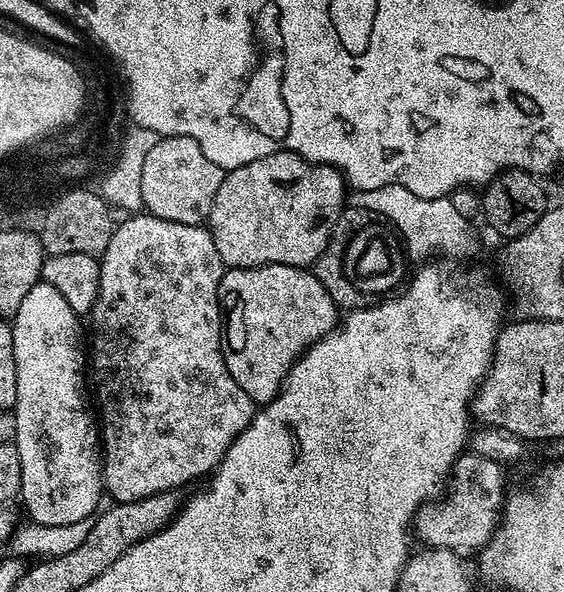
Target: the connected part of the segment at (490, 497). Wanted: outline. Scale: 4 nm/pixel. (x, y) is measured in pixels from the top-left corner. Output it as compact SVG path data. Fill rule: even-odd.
M465 451L452 464L446 492L439 499L416 510L414 533L430 549L449 549L461 555L475 554L483 548L502 521L506 504L505 466L482 455Z

